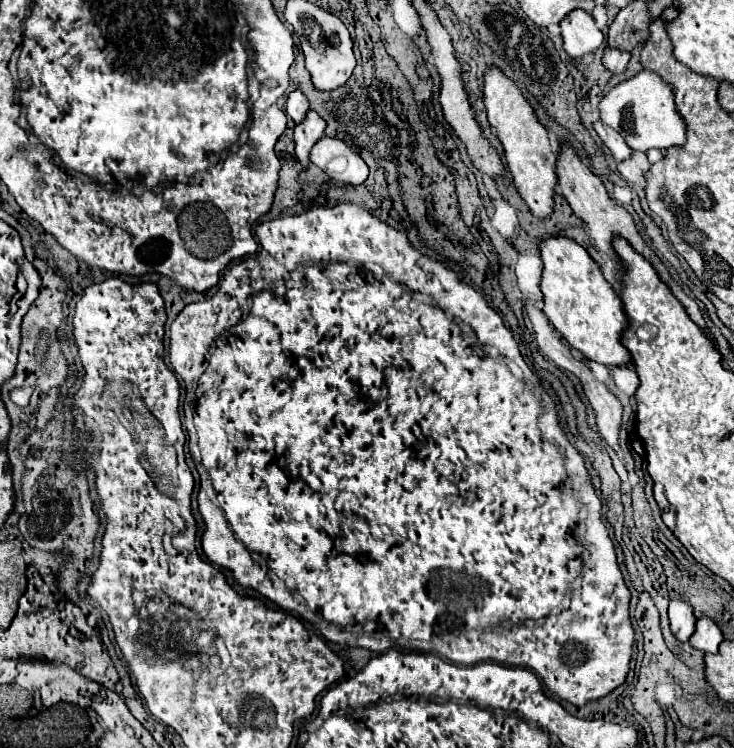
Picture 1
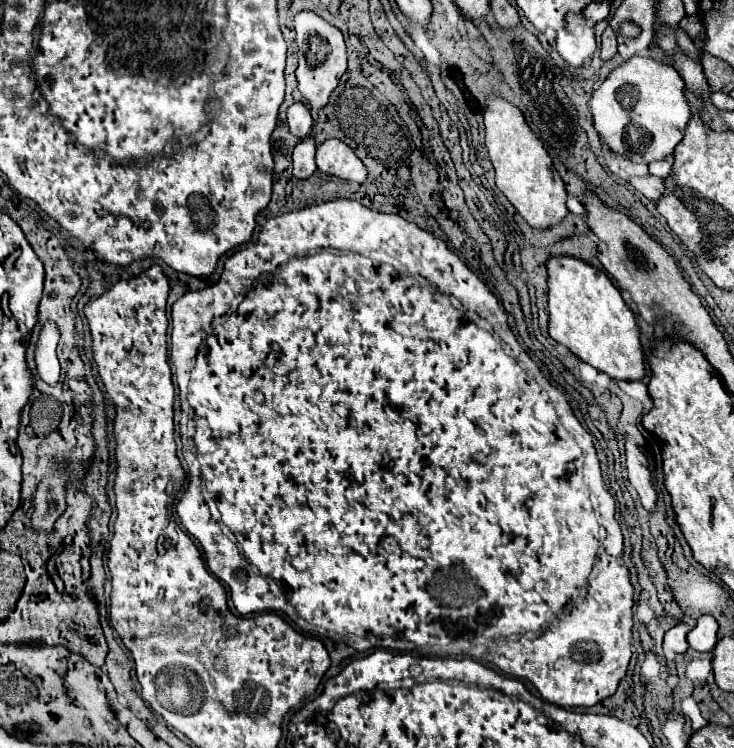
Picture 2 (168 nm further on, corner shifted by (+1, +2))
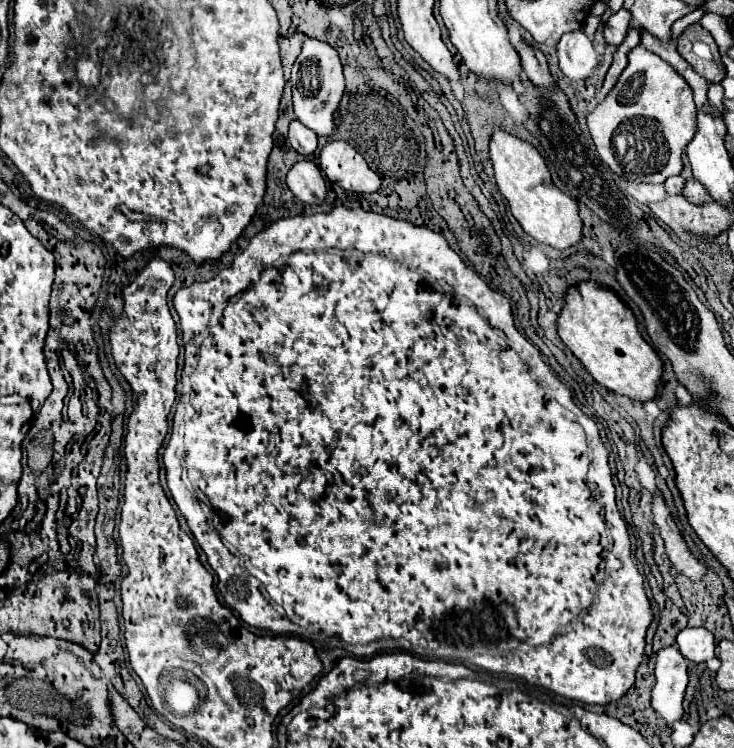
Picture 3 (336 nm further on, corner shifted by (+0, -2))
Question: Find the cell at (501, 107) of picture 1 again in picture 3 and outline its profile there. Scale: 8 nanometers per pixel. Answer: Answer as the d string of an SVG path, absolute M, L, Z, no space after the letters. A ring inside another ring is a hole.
M498 130L490 142L490 158L494 162L496 184L524 232L556 250L566 250L582 240L582 218L578 214L578 204L552 184L550 170L532 144Z

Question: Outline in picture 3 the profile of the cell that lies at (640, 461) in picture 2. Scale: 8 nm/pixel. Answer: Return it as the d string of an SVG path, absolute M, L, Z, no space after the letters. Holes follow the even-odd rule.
M656 490L656 498L654 498L654 522L660 528L660 534L666 542L666 554L674 566L674 570L686 578L690 578L692 582L700 582L706 574L706 566L690 552L686 540L682 538L678 526L674 524L662 494Z

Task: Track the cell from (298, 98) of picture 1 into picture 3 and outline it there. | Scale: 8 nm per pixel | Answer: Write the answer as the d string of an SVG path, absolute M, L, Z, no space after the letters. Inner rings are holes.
M298 120L290 122L288 140L290 140L292 148L302 156L312 156L318 146L318 136L314 132L310 132L308 128L304 128L304 124L298 124Z

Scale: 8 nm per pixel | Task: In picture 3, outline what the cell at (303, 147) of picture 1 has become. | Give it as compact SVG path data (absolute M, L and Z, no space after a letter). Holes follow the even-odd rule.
M312 160L296 162L286 176L286 184L290 192L304 204L318 206L326 200L326 182L320 168Z

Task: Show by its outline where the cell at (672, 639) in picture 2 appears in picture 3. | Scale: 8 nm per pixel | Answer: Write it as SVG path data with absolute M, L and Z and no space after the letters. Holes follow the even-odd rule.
M668 646L656 654L656 682L652 686L652 708L654 712L672 726L676 720L684 716L682 698L688 684L686 660L678 652L678 648Z

